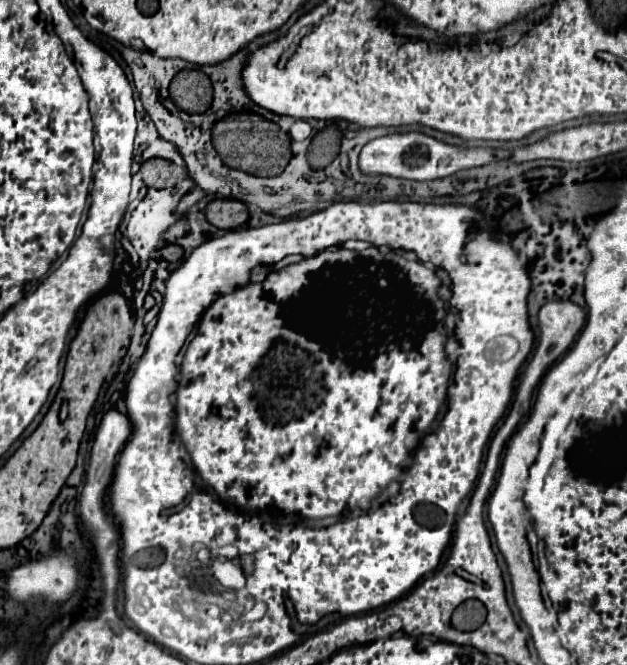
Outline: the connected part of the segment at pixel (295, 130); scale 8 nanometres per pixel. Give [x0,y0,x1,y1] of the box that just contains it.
[290,119,312,141]

